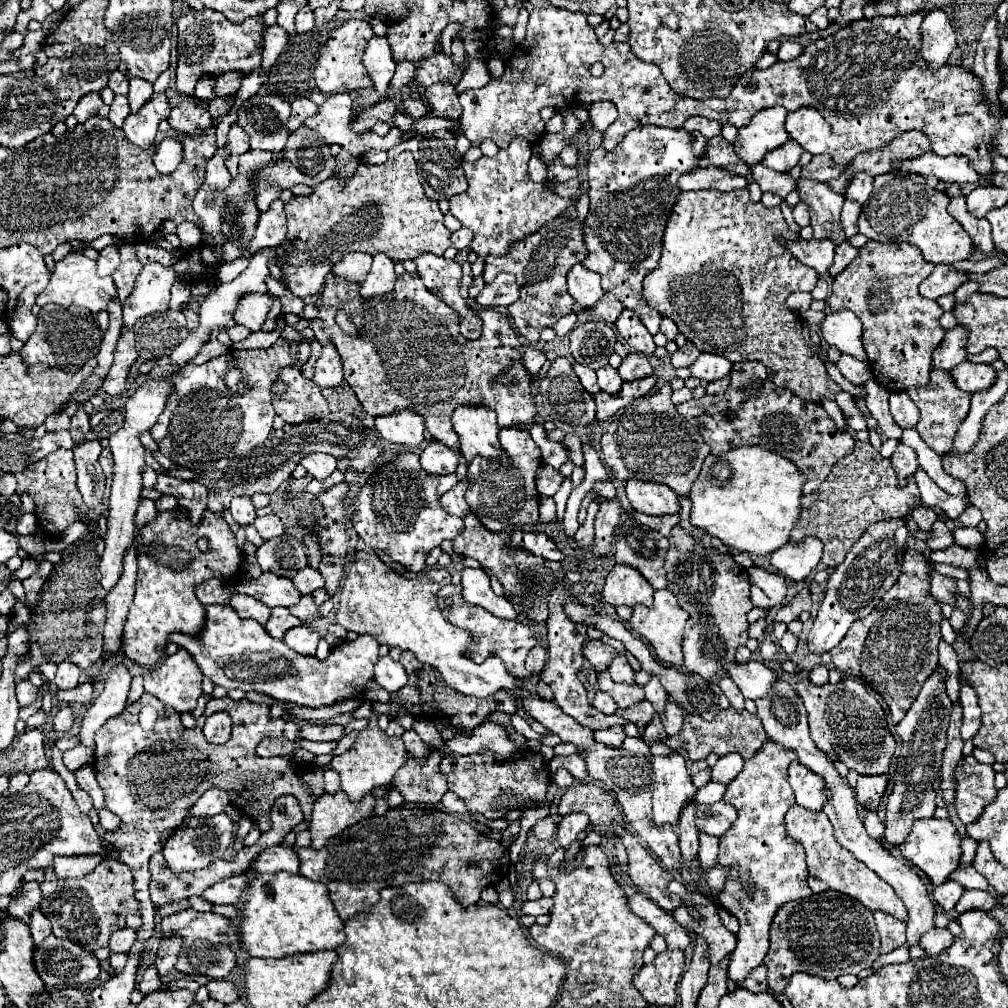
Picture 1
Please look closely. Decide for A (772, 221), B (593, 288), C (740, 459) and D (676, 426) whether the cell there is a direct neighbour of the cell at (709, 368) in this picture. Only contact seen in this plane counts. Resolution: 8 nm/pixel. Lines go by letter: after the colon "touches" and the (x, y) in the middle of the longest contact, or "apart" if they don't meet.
A: touches (718, 355)
B: apart
C: apart
D: apart

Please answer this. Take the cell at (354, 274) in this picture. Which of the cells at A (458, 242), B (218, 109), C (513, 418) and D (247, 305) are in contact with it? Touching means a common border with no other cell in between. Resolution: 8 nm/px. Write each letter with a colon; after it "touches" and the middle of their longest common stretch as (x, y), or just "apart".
A: apart
B: apart
C: touches (348, 280)
D: apart

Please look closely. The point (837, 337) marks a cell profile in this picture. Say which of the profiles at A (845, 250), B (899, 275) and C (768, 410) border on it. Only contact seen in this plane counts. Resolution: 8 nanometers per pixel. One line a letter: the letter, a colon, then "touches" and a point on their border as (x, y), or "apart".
A: apart
B: touches (861, 327)
C: apart

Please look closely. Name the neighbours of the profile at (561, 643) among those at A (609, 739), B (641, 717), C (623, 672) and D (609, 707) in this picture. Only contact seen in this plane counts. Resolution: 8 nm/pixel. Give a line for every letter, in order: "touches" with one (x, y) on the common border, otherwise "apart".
A: touches (609, 726)
B: touches (623, 717)
C: apart
D: touches (600, 711)

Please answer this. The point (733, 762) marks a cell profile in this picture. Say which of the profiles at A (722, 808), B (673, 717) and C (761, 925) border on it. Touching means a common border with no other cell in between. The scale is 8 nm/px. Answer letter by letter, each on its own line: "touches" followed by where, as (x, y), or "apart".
A: apart
B: apart
C: touches (738, 773)

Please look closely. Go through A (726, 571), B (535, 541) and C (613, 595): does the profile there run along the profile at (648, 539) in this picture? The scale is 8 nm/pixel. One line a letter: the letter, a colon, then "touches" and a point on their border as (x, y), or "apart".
A: touches (662, 563)
B: apart
C: touches (639, 573)

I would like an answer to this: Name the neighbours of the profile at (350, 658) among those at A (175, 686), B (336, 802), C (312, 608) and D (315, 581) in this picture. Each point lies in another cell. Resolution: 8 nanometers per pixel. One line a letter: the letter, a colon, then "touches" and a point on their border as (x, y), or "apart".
A: touches (193, 659)
B: apart
C: apart
D: apart

